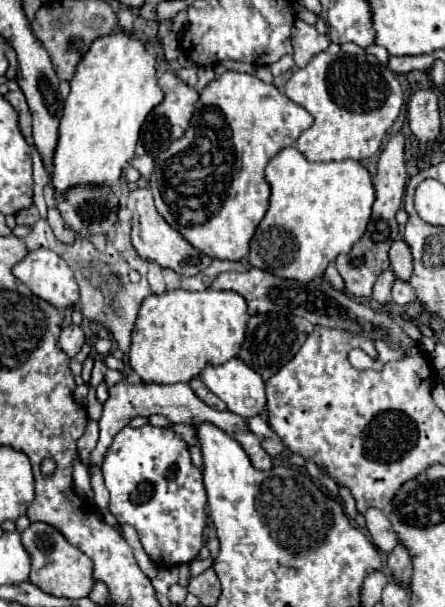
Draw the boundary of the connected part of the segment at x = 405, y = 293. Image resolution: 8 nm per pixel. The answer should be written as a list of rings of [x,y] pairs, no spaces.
[[[396,280],[394,288],[392,288],[392,300],[398,306],[406,306],[406,304],[414,304],[416,302],[416,292],[410,284],[404,284],[400,280]]]

